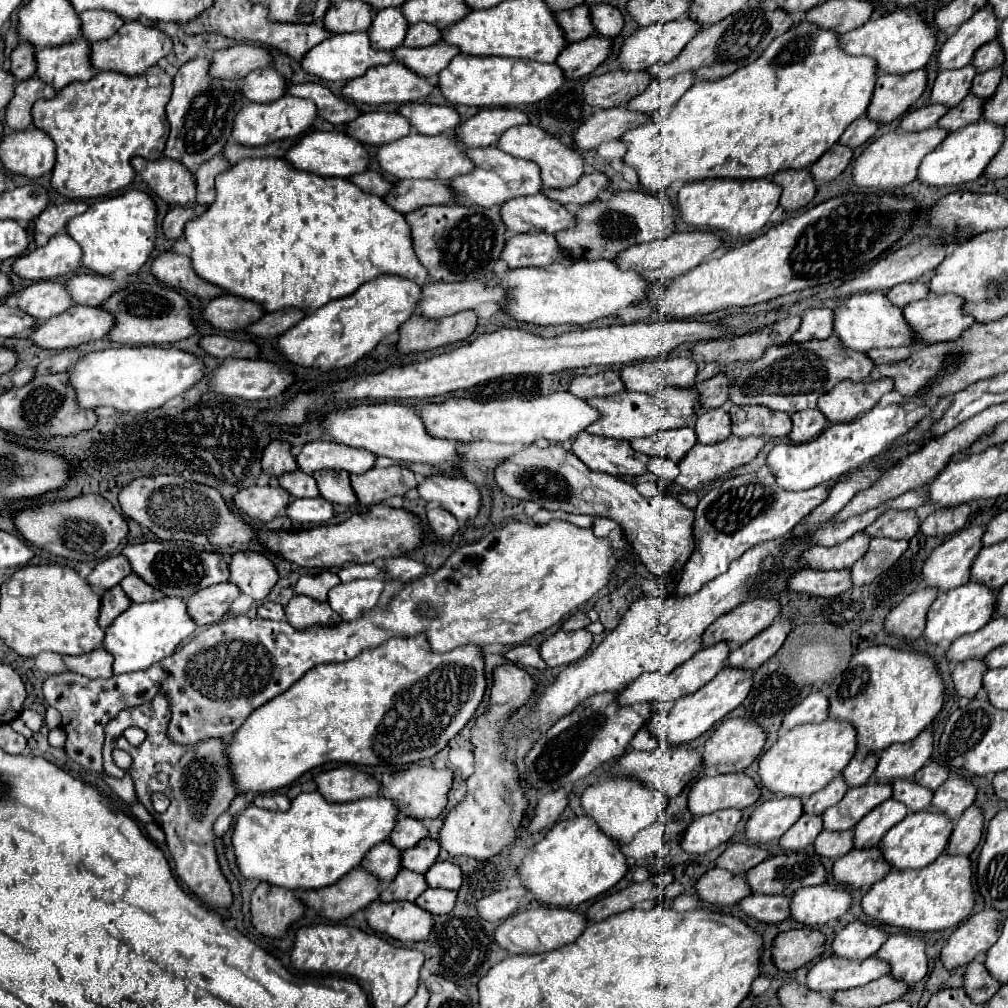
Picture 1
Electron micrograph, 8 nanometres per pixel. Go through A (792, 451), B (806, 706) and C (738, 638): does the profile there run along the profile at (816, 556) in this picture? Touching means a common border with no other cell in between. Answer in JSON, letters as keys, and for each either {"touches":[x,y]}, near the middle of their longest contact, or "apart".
{"A":"apart","B":"apart","C":"apart"}

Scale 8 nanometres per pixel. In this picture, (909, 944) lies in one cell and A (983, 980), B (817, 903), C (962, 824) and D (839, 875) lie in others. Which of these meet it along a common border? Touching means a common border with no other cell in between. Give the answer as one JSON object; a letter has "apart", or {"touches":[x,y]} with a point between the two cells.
{"A":"apart","B":"apart","C":"apart","D":"apart"}

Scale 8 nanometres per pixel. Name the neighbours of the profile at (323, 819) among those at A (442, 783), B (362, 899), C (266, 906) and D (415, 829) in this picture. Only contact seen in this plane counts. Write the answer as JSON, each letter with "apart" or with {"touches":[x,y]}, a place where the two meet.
{"A":{"touches":[392,802]},"B":{"touches":[328,885]},"C":{"touches":[276,886]},"D":{"touches":[392,827]}}

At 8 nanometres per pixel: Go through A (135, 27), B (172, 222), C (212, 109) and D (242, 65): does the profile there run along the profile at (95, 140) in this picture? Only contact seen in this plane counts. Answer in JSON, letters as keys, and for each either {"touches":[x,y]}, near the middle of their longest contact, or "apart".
{"A":{"touches":[125,74]},"B":"apart","C":{"touches":[166,117]},"D":"apart"}

